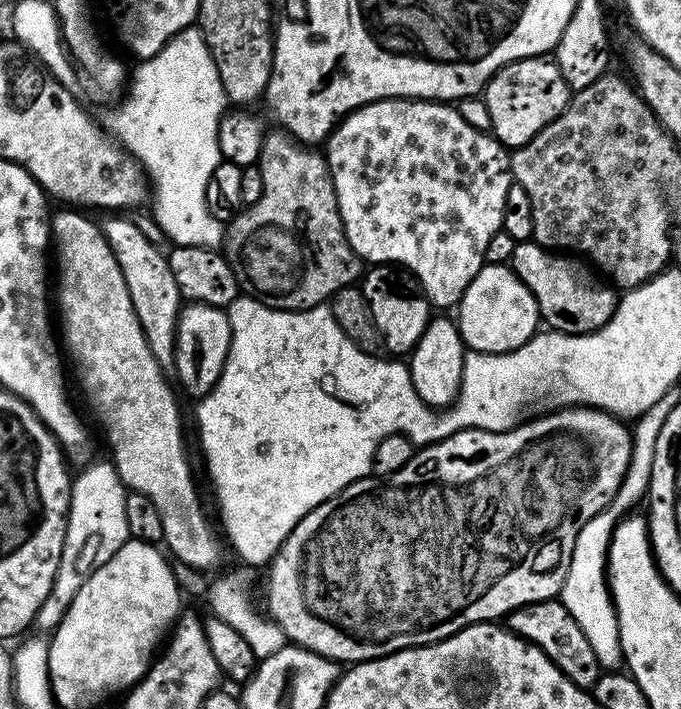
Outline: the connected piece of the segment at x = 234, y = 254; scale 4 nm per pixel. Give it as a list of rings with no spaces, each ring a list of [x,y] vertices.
[[[265,142],[260,145],[260,159],[258,169],[260,168],[260,192],[261,196],[247,206],[241,207],[240,211],[232,217],[226,228],[226,259],[228,265],[234,270],[236,281],[240,283],[241,293],[245,296],[252,296],[258,302],[262,302],[271,308],[281,308],[283,312],[298,312],[305,308],[319,308],[325,302],[331,301],[332,295],[338,290],[355,285],[360,276],[360,267],[362,261],[358,254],[350,246],[350,242],[344,233],[342,218],[338,210],[338,198],[334,194],[334,182],[328,169],[328,162],[325,153],[320,150],[313,150],[299,142],[288,142],[292,144],[271,144]]]

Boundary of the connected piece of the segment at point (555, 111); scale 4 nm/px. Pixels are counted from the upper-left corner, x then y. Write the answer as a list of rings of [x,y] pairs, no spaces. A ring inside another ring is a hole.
[[[527,56],[502,66],[489,78],[482,93],[482,101],[489,111],[490,132],[503,147],[520,148],[538,130],[554,122],[566,110],[570,99],[570,85],[555,59],[543,56]]]

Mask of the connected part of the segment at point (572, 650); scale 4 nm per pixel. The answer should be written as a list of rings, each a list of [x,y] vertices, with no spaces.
[[[559,599],[543,600],[537,604],[527,604],[525,608],[519,608],[513,612],[509,612],[506,617],[506,624],[516,635],[521,636],[523,640],[528,640],[534,646],[538,646],[545,654],[546,658],[550,658],[550,662],[554,662],[554,666],[558,666],[558,670],[562,670],[562,674],[566,674],[574,681],[578,687],[587,689],[590,684],[590,676],[588,680],[588,660],[590,664],[590,649],[586,634],[582,634],[582,626],[578,626],[576,619],[566,610],[566,606]]]

